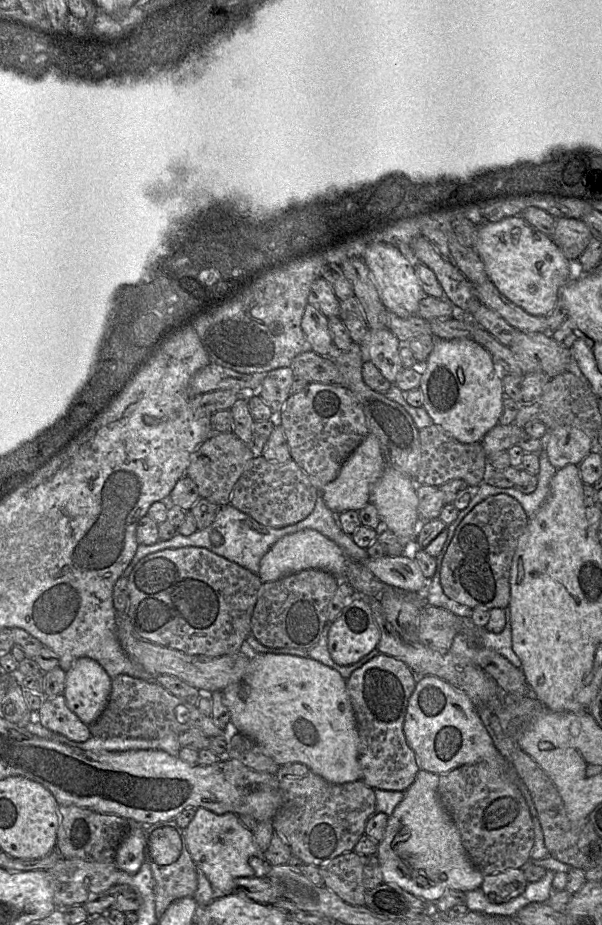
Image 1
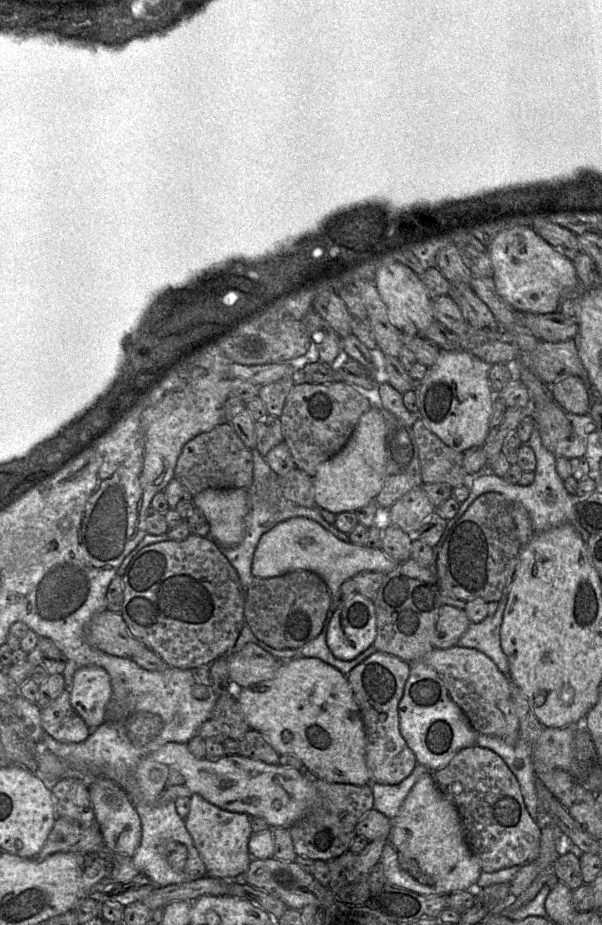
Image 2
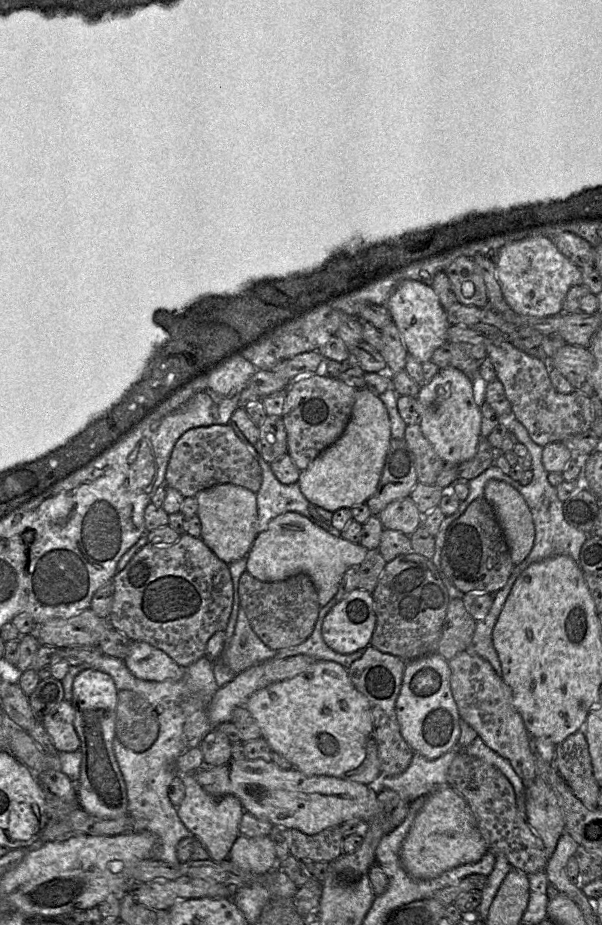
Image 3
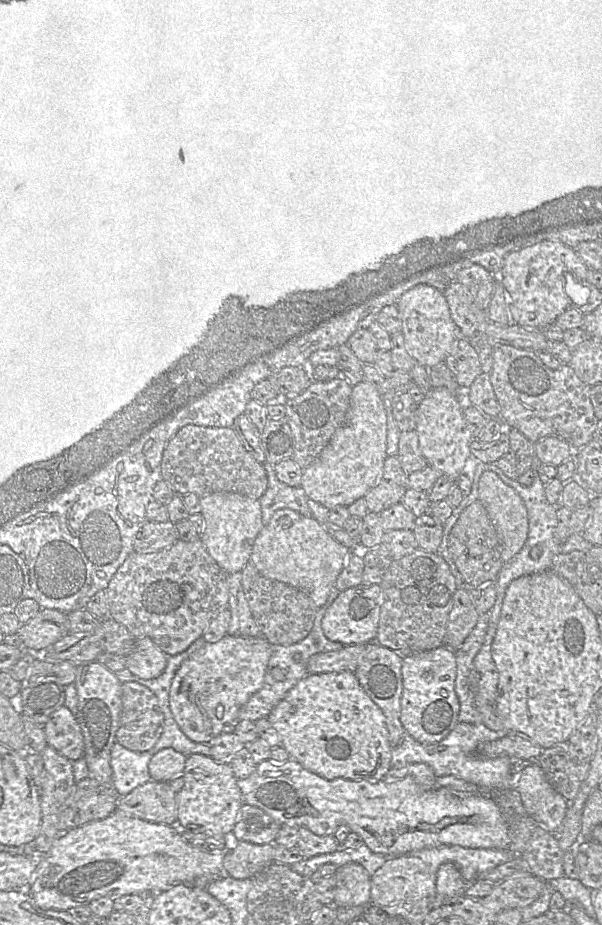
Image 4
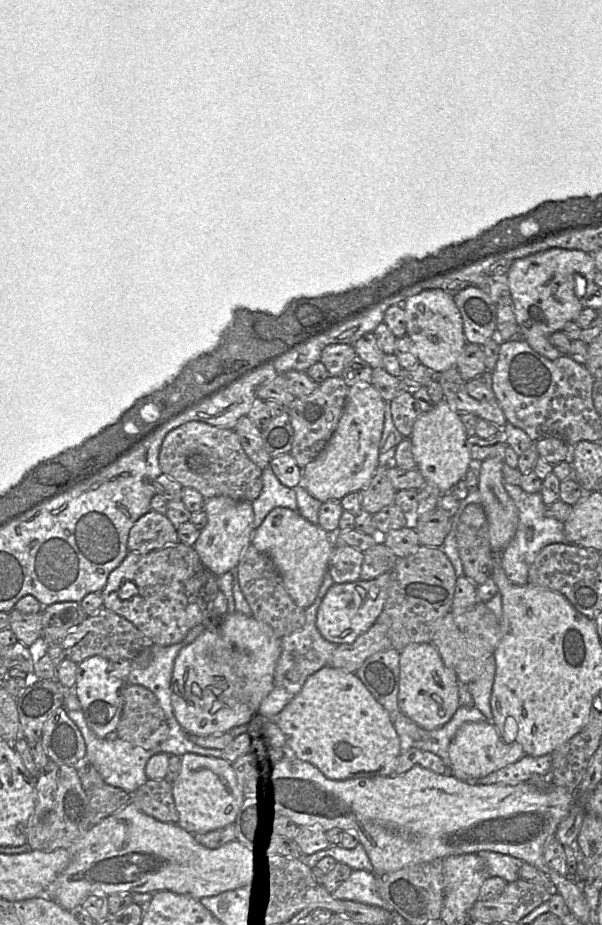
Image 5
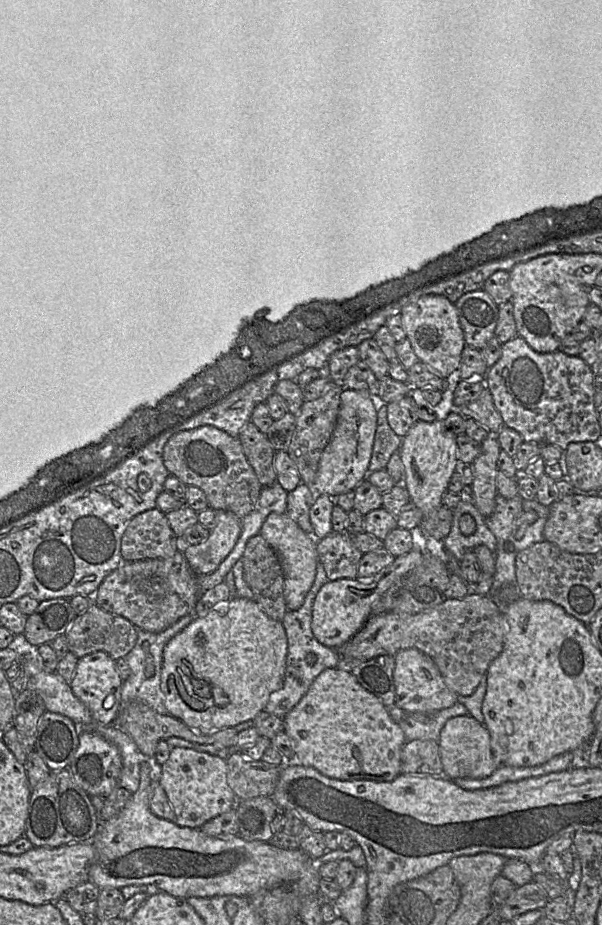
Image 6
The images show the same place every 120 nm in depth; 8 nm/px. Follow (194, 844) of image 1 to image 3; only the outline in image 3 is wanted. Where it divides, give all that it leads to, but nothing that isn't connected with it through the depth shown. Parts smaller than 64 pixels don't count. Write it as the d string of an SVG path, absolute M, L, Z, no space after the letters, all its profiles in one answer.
M193 773L181 775L185 785L185 796L177 808L177 814L184 826L202 843L213 861L228 859L230 850L240 835L239 825L244 807L234 795L214 796L208 794L197 782Z

